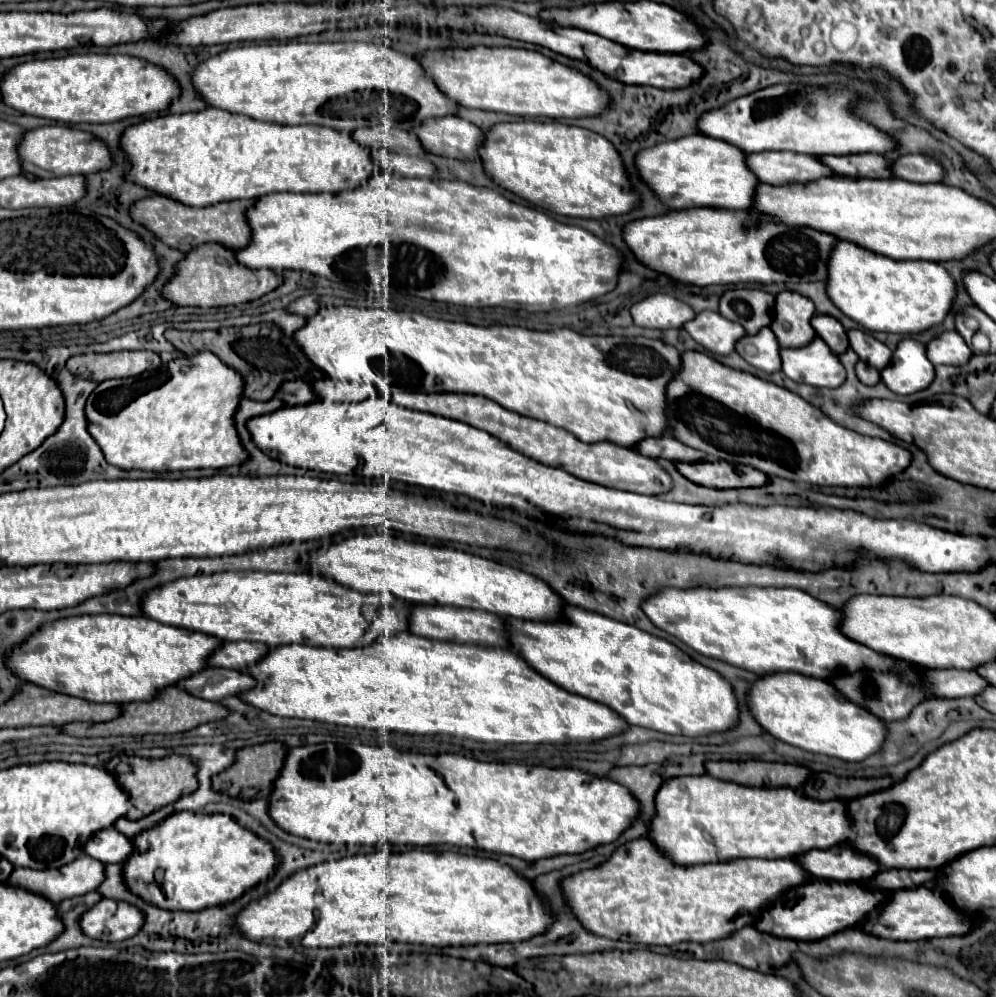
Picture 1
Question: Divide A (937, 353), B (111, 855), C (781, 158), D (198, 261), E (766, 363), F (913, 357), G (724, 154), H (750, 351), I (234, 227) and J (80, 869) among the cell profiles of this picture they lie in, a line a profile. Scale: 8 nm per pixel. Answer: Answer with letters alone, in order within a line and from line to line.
A
B
C
D
E H
F
G
I
J

